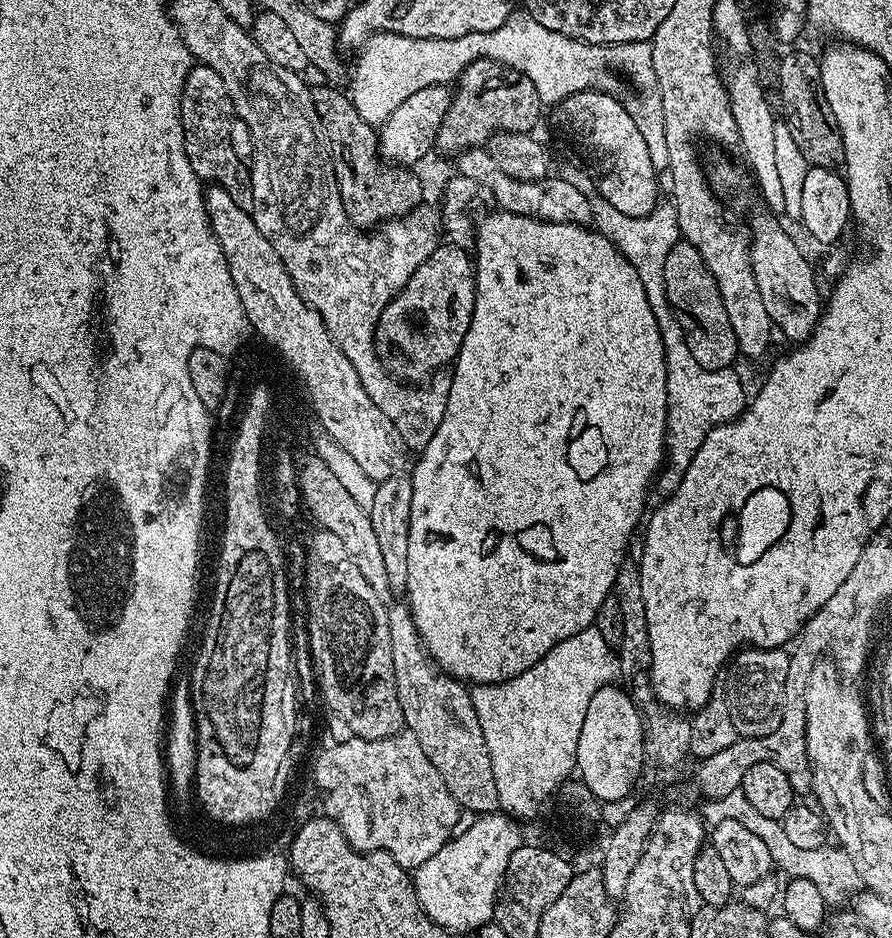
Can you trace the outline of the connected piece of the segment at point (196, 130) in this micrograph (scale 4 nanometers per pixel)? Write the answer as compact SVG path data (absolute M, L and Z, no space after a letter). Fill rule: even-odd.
M197 63L188 71L180 99L180 121L186 146L186 158L194 166L194 174L209 185L226 190L234 202L251 205L252 178L247 167L242 166L234 146L230 146L230 126L234 119L228 87L205 64Z

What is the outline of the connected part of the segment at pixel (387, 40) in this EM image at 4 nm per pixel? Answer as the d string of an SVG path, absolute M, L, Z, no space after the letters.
M514 10L498 30L471 32L456 40L410 40L402 34L381 32L364 43L356 60L356 96L358 114L369 122L383 122L396 105L406 102L410 94L437 82L450 82L475 60L497 60L534 82L541 105L559 106L576 92L587 92L604 72L621 72L640 92L656 92L654 54L647 40L629 44L587 44L566 34L546 30L523 10Z

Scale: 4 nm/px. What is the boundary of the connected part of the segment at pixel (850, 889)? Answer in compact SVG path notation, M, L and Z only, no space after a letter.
M740 789L725 792L716 800L705 801L702 806L700 816L709 827L713 828L719 822L730 820L741 822L746 830L757 834L758 838L765 843L767 850L770 851L773 865L778 870L780 868L791 879L813 882L827 905L832 906L832 903L840 898L848 895L851 897L861 891L863 884L860 875L854 867L854 860L850 858L844 848L836 844L827 844L818 849L800 849L797 845L791 844L783 823L776 819L763 817L747 801L744 792Z

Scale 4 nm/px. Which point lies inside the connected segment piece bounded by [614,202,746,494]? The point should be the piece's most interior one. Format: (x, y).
(696, 404)

